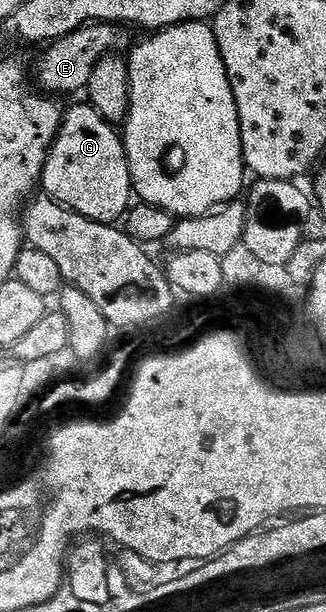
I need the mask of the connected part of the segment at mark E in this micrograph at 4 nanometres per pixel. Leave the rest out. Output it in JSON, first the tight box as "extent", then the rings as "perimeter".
{"extent":[38,23,132,95],"perimeter":[[[92,23],[73,31],[68,37],[50,42],[39,57],[38,84],[51,95],[82,94],[89,83],[89,75],[93,75],[93,67],[97,67],[101,59],[126,54],[132,48],[131,33],[132,30],[122,23]]]}

